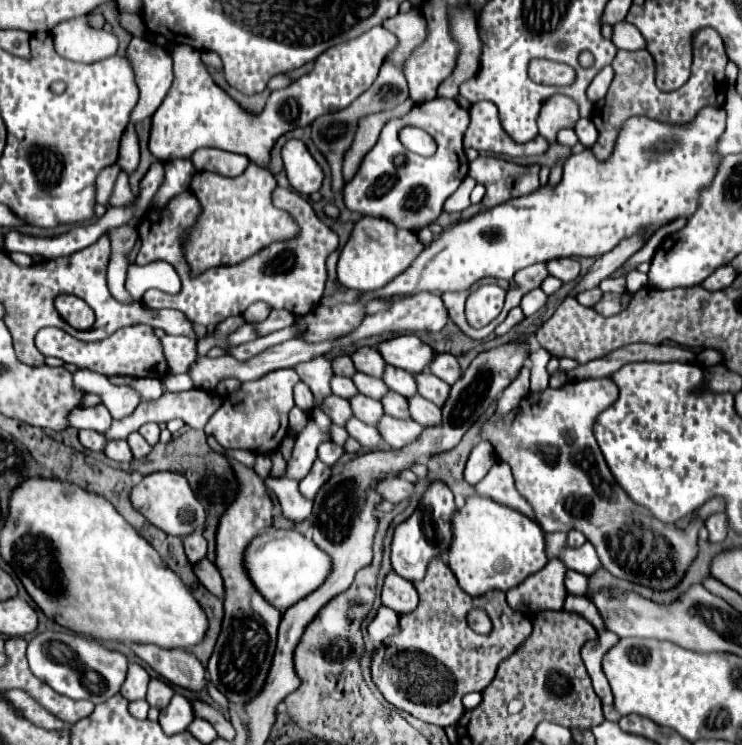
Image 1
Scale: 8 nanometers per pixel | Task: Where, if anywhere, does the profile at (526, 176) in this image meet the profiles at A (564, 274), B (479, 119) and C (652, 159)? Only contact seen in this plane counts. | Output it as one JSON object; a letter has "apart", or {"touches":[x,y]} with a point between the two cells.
{"A":"apart","B":{"touches":[489,154]},"C":{"touches":[513,199]}}

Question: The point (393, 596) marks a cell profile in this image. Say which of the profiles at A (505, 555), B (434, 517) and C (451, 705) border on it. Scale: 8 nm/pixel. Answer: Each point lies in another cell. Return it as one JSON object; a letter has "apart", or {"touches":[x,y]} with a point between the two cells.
{"A":"apart","B":{"touches":[403,577]},"C":{"touches":[418,602]}}

